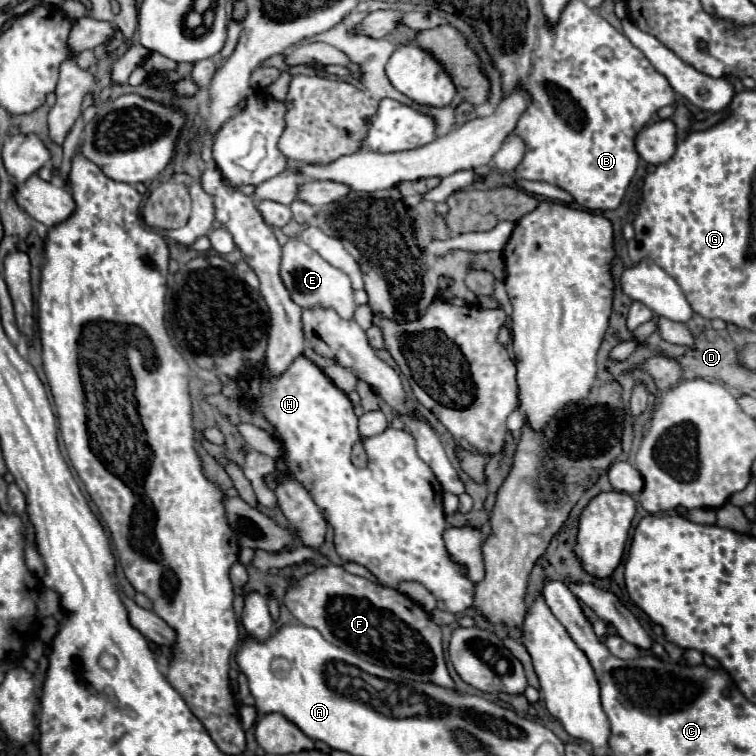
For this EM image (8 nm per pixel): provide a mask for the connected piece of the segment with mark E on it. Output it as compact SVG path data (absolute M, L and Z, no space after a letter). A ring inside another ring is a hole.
M293 238L283 246L283 260L281 260L281 278L285 286L289 288L293 300L301 308L315 308L315 306L325 306L337 310L341 318L351 320L355 312L355 302L353 302L353 288L351 280L345 272L337 270L329 262L325 262L315 250L311 250L305 242Z

